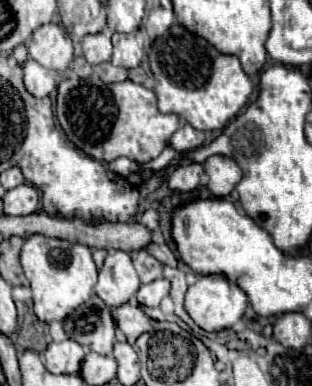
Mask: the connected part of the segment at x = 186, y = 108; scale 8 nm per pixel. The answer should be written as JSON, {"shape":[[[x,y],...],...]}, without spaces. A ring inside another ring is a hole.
{"shape":[[[172,24],[170,30],[152,44],[148,58],[156,80],[158,110],[184,118],[196,130],[208,132],[224,128],[252,94],[252,82],[236,56],[220,54],[212,44],[186,32],[180,24]]]}

